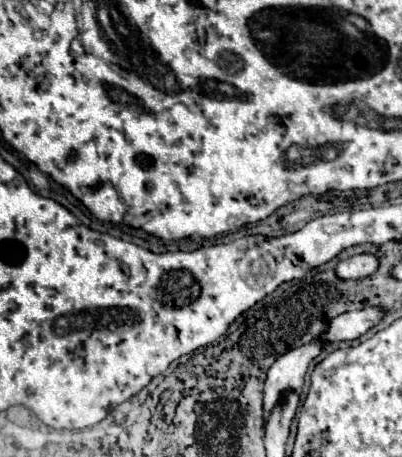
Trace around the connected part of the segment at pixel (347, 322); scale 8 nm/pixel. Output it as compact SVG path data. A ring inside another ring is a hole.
M363 308L355 312L345 312L325 326L325 330L319 334L321 342L341 342L341 340L355 340L363 336L369 328L379 324L383 318L383 312L379 308Z

